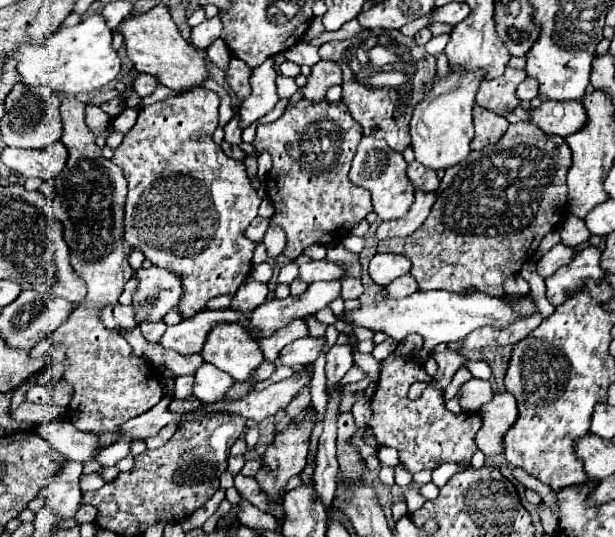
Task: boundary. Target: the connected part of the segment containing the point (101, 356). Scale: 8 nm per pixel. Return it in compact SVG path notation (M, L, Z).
M65 96L61 102L61 116L63 116L63 140L61 142L67 146L69 160L67 160L65 170L53 180L55 200L51 204L53 204L55 218L63 224L65 242L71 248L71 264L87 284L87 296L71 312L67 322L53 332L53 344L67 346L69 366L65 370L65 380L75 386L73 398L69 402L67 418L77 426L77 430L91 432L99 438L99 448L97 448L97 454L99 454L99 450L117 442L121 426L129 418L135 418L135 416L151 410L157 402L161 402L161 398L165 394L161 388L159 372L153 370L153 366L147 360L143 360L139 356L131 358L133 350L127 344L127 340L119 332L107 330L103 326L103 322L99 320L99 310L103 310L103 306L107 306L107 304L117 304L117 298L121 296L125 282L133 276L133 272L127 270L129 268L127 258L129 258L131 246L123 238L123 204L125 204L125 196L127 196L127 180L123 178L121 170L115 164L111 164L111 160L107 160L101 154L101 148L95 144L95 136L89 130L89 126L85 124L85 104L83 102L79 102L75 96Z

